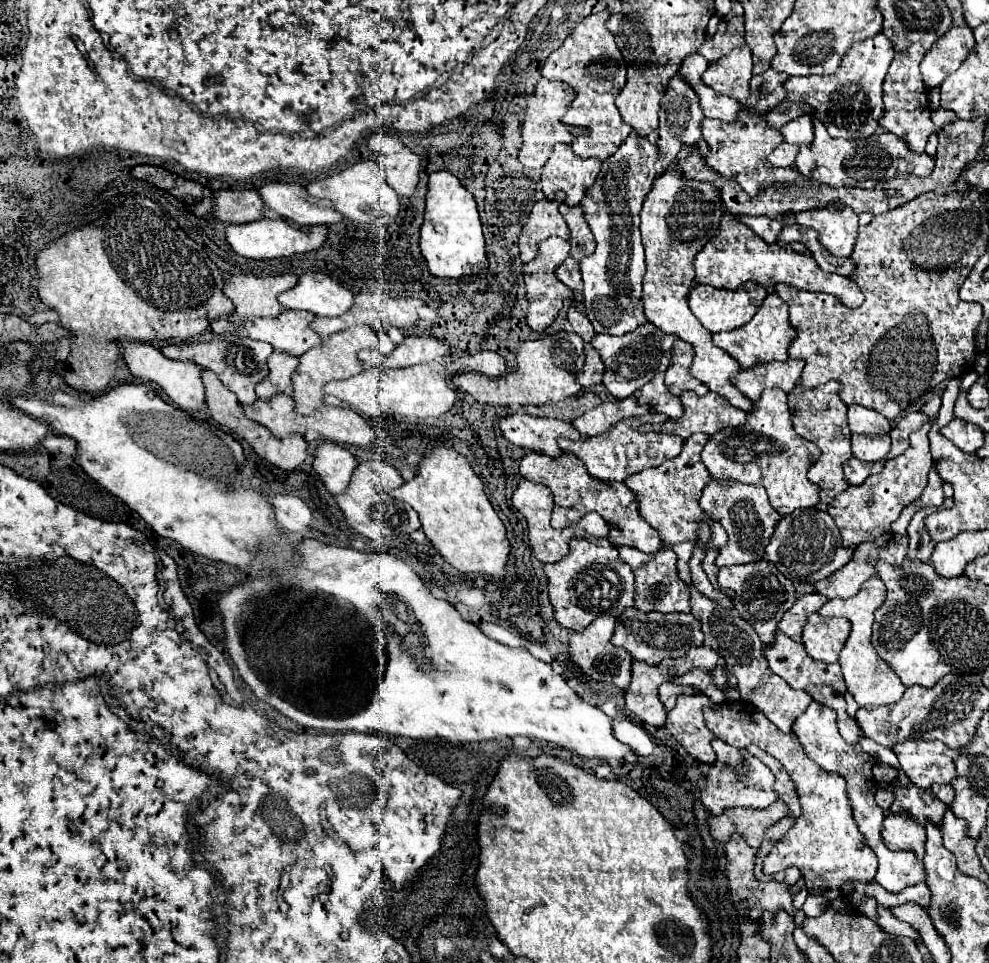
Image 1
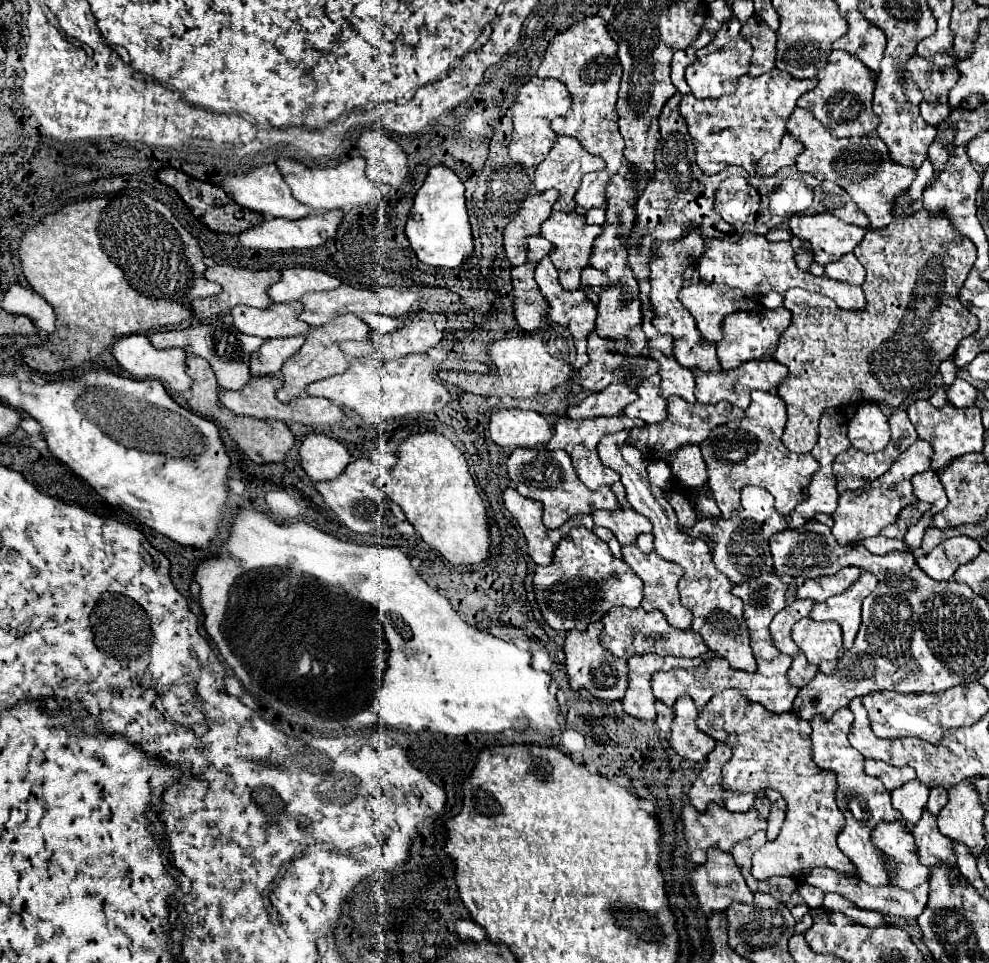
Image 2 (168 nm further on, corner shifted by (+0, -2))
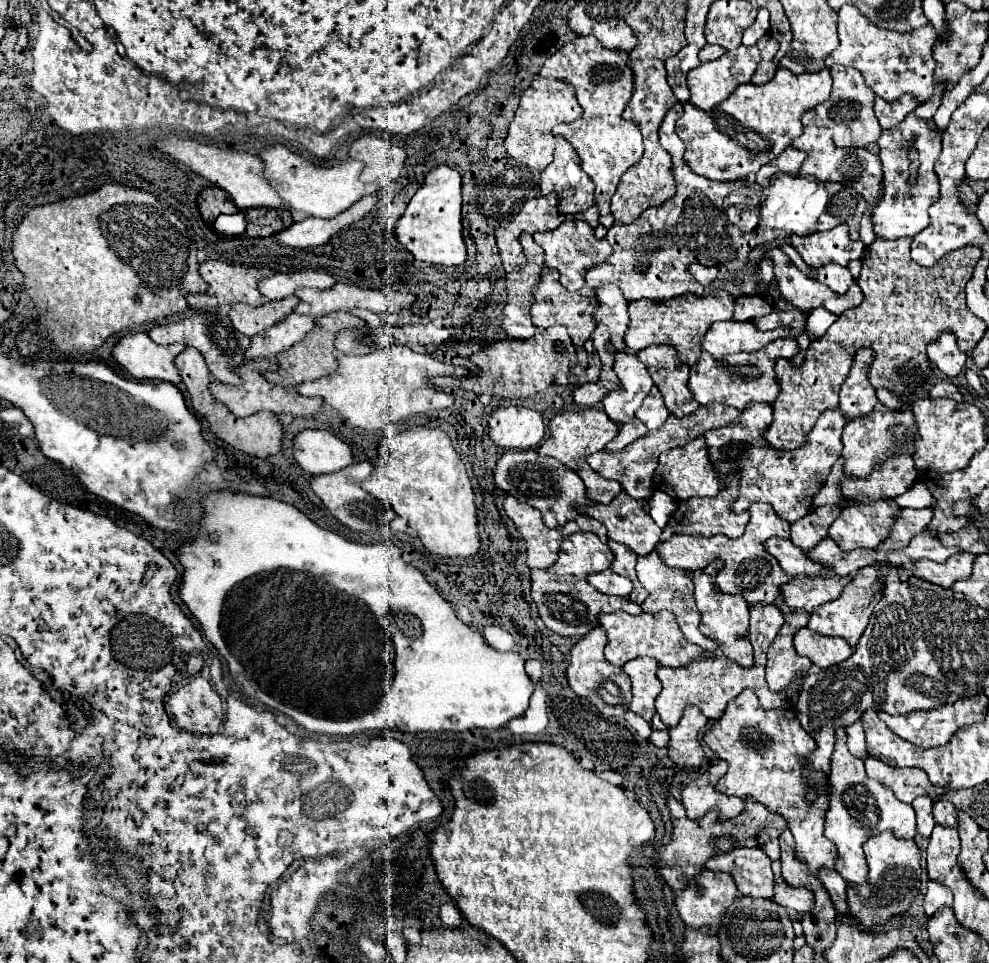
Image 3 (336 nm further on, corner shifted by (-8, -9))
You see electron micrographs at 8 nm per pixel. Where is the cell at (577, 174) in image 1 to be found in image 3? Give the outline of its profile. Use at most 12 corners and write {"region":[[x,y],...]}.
{"region":[[555,138],[541,172],[541,194],[555,192],[559,214],[595,204],[595,186],[573,146]]}

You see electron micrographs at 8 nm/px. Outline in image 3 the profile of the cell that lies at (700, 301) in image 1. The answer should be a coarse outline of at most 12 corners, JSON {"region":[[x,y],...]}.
{"region":[[725,290],[703,298],[629,302],[623,340],[635,352],[669,344],[687,366],[717,320],[731,320]]}

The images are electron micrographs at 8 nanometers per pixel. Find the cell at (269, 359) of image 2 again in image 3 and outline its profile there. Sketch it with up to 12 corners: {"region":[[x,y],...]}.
{"region":[[291,312],[251,338],[245,358],[275,358],[301,342],[313,318]]}

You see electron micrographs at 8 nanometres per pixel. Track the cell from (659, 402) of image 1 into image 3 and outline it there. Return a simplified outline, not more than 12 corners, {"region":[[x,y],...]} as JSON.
{"region":[[661,392],[645,396],[637,418],[649,428],[661,428],[669,412]]}

